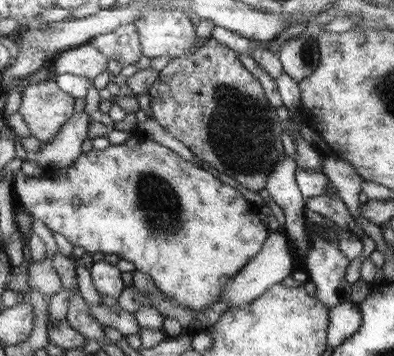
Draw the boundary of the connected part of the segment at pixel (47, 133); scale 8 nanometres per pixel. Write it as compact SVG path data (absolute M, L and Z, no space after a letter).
M53 79L28 84L21 93L18 112L32 135L41 142L49 143L75 115L75 98L60 89Z

